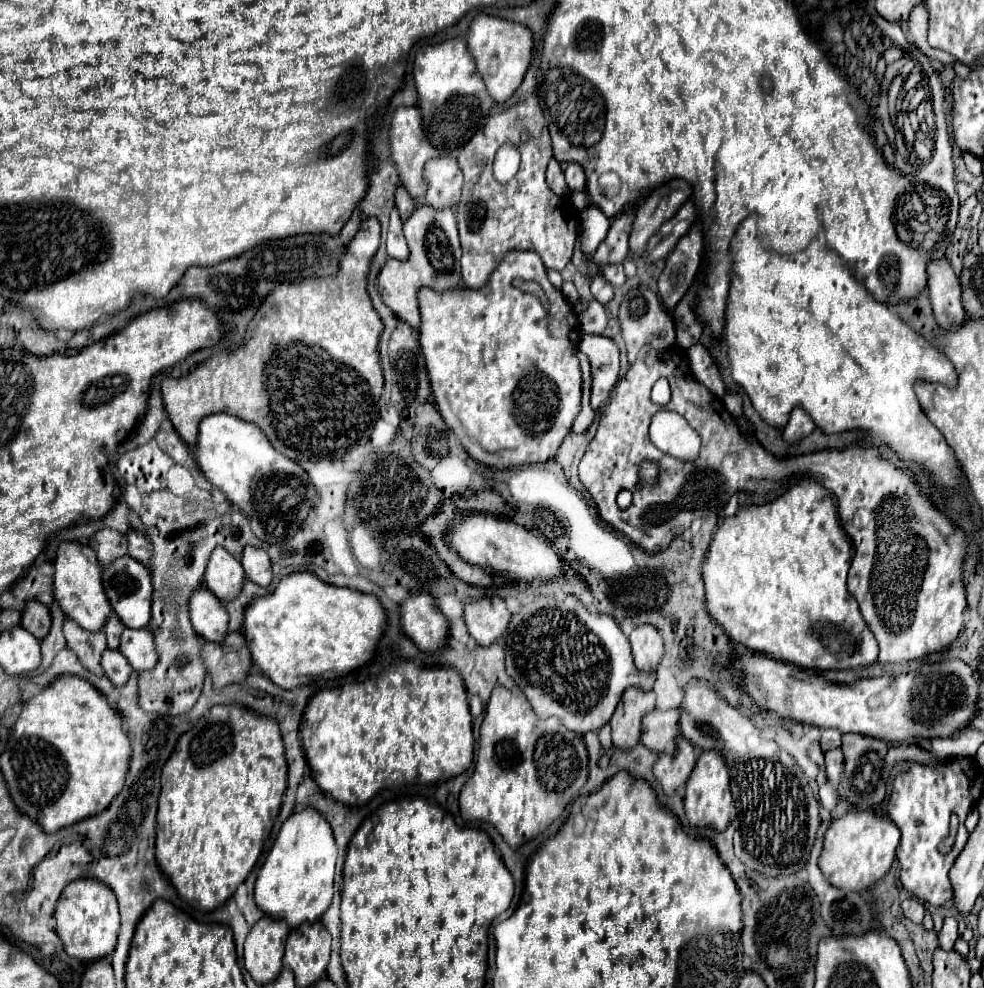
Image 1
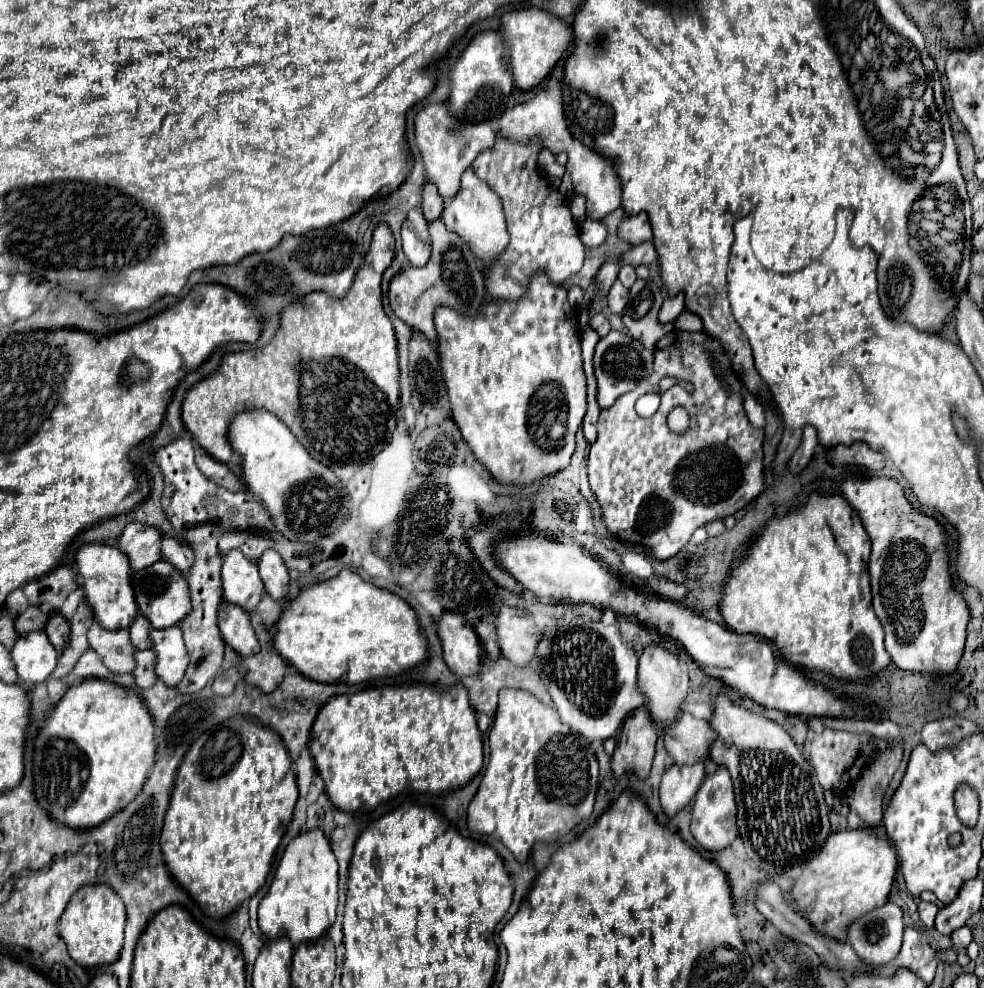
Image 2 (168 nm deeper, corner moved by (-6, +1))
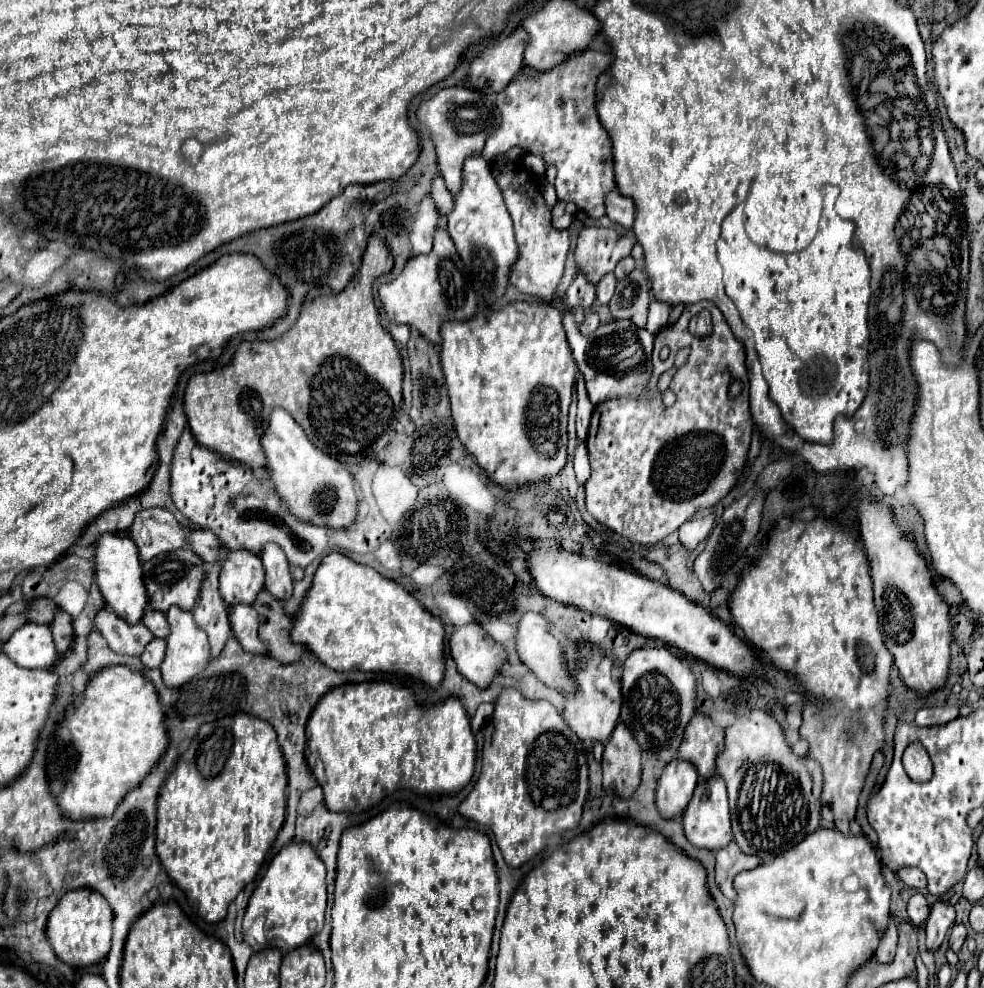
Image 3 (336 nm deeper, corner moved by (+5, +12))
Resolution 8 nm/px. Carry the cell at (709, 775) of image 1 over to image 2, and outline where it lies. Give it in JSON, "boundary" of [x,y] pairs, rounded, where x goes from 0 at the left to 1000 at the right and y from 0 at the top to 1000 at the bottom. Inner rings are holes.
{"boundary":[[[731,775],[731,779],[716,787],[712,794],[702,820],[702,844],[704,848],[721,862],[735,860],[743,856],[743,852],[751,844],[749,837],[749,818],[747,818],[747,806],[745,806],[745,791],[737,775]]]}

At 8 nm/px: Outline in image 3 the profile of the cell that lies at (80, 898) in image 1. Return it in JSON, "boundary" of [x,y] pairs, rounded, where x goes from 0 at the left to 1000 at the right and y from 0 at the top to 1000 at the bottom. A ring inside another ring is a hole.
{"boundary":[[[75,900],[69,902],[51,924],[47,944],[57,967],[65,975],[73,979],[87,979],[102,975],[110,967],[114,956],[114,928],[114,918],[104,904],[96,900]]]}

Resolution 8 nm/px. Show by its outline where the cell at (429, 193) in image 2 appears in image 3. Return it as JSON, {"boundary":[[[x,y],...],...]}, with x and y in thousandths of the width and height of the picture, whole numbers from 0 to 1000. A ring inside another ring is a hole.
{"boundary":[[[447,177],[443,181],[439,181],[439,193],[435,197],[441,203],[447,220],[451,220],[451,218],[455,218],[455,214],[459,214],[459,197],[451,189],[451,181]]]}

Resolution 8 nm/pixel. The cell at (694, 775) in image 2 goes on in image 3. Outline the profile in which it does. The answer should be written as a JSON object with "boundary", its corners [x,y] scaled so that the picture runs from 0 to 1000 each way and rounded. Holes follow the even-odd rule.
{"boundary":[[[683,768],[669,788],[667,797],[669,823],[675,829],[691,825],[699,815],[699,809],[703,809],[707,790],[709,782],[707,776],[703,776],[703,772],[695,768]]]}

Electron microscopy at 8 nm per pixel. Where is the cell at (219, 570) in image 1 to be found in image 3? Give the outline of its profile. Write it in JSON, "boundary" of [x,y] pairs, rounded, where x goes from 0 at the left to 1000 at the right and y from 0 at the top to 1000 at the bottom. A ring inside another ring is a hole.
{"boundary":[[[240,556],[234,558],[224,578],[224,602],[232,612],[258,610],[262,598],[268,594],[268,576],[264,564]]]}

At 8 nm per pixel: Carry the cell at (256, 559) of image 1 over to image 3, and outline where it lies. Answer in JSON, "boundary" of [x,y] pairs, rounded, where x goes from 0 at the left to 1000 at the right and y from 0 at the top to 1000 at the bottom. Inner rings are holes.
{"boundary":[[[270,550],[264,566],[270,578],[270,598],[280,606],[293,606],[297,602],[297,584],[289,558],[280,550]]]}

